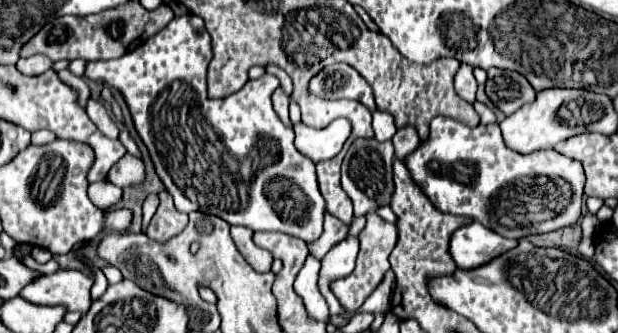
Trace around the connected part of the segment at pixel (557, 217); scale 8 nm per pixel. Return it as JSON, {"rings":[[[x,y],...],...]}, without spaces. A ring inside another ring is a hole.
{"rings":[[[438,115],[430,123],[430,139],[404,161],[412,179],[426,191],[432,205],[450,215],[468,215],[502,237],[522,239],[534,233],[550,233],[576,225],[580,219],[582,195],[584,195],[584,167],[578,159],[566,157],[554,149],[538,149],[528,155],[506,147],[498,123],[478,125],[474,129],[462,125],[456,119]]]}

